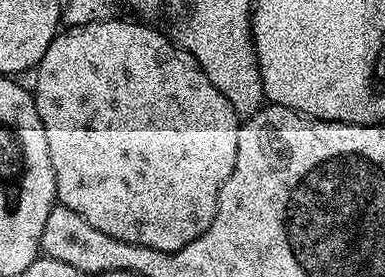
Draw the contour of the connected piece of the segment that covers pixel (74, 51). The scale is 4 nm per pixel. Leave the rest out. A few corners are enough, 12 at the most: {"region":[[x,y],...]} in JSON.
{"region":[[134,21],[63,28],[32,92],[57,204],[175,253],[240,118]]}

